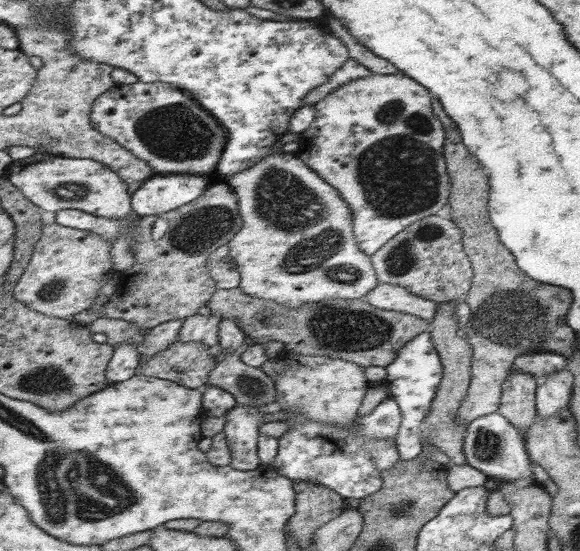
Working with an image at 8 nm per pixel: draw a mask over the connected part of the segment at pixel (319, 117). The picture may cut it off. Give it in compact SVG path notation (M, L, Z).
M374 74L336 88L314 106L313 124L299 136L298 158L340 192L355 211L355 238L368 255L382 249L407 226L436 215L450 202L451 176L444 160L446 132L432 112L433 96L427 87L405 74Z

